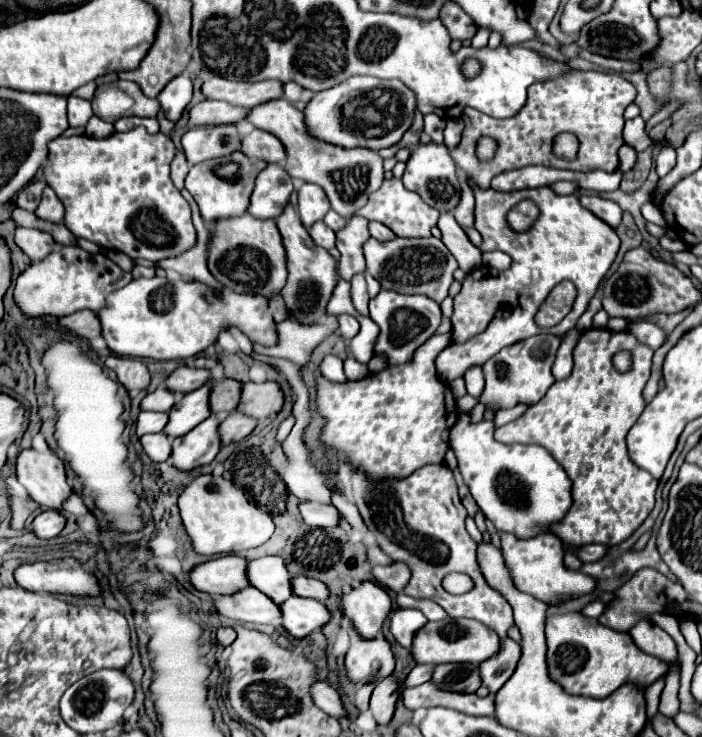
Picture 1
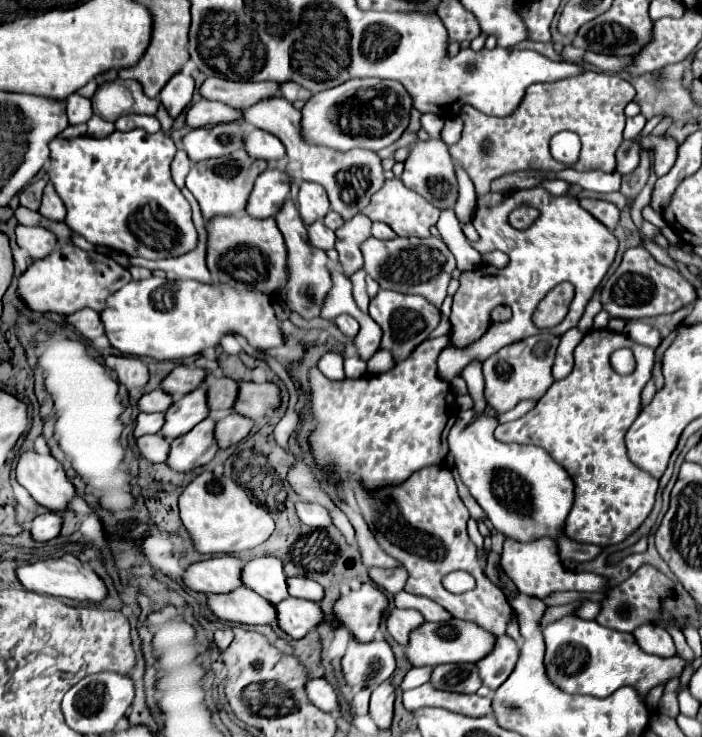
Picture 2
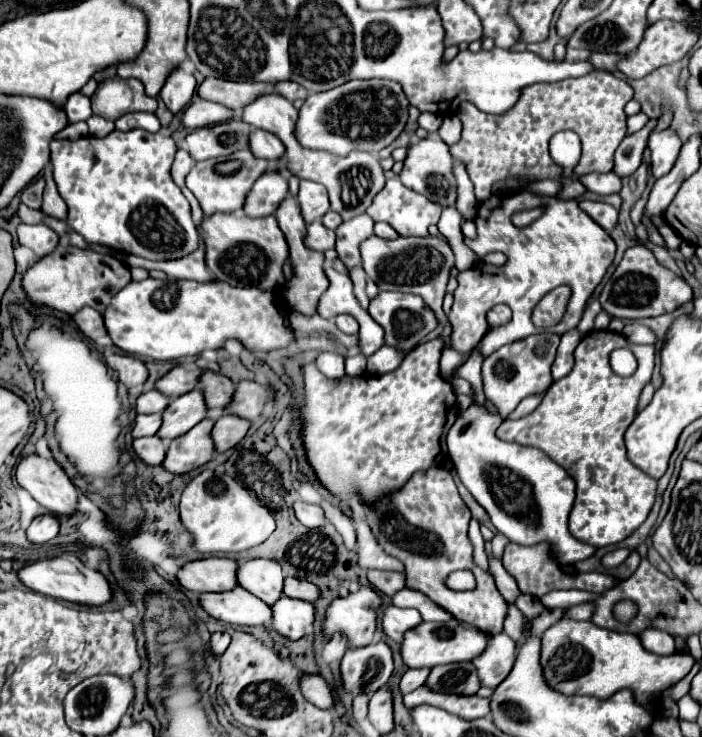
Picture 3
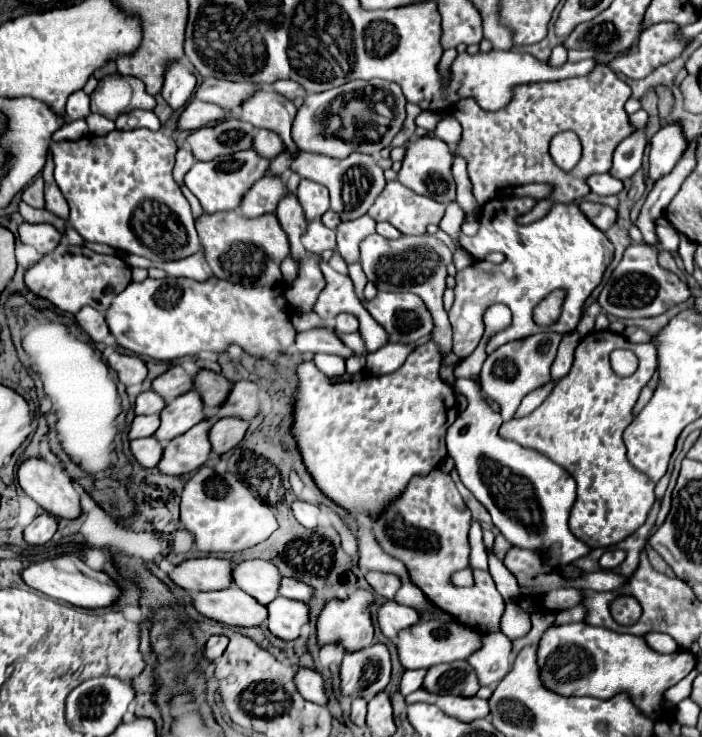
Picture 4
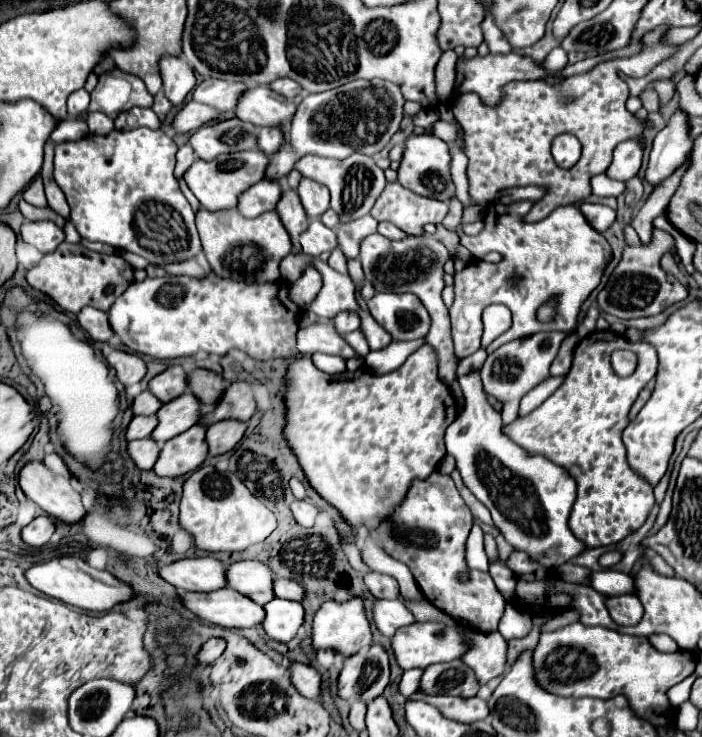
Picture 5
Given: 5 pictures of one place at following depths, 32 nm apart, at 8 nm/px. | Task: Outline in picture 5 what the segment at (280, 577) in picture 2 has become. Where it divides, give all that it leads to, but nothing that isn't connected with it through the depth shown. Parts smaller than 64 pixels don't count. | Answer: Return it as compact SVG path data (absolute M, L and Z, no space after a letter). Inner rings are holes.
M242 560L226 566L226 586L252 598L256 604L266 604L274 598L274 576L266 564Z

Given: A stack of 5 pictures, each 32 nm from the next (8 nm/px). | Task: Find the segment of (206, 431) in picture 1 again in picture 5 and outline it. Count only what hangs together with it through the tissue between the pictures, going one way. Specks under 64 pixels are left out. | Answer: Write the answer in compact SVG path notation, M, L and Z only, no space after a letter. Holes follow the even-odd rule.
M196 424L190 430L178 434L176 438L168 440L162 446L160 456L152 468L154 474L176 478L194 472L208 456L208 446L204 444L204 432L206 426Z

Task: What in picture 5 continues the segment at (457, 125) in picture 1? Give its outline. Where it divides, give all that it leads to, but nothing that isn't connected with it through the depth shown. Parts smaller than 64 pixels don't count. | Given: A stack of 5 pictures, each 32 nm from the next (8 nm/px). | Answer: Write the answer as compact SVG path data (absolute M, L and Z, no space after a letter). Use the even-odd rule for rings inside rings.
M438 120L438 122L432 126L430 132L432 132L434 136L442 138L444 142L452 142L452 140L456 138L456 126L452 126L452 124L448 124L448 122L442 122L442 120Z

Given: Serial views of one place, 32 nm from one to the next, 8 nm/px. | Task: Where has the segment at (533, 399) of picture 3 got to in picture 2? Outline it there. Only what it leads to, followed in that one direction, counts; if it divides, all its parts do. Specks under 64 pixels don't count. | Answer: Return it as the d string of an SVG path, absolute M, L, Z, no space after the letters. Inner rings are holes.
M524 400L524 402L520 402L514 410L506 412L506 414L500 414L500 416L498 416L498 420L500 420L500 422L510 422L510 420L516 420L516 418L524 416L526 412L530 412L530 410L536 406L536 402L538 402L538 400Z

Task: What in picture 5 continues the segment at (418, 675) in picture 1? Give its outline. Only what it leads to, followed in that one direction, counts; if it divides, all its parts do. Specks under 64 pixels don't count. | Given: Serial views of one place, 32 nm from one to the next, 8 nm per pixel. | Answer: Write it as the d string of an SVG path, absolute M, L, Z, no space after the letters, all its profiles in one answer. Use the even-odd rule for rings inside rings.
M406 670L404 676L402 676L402 682L400 682L400 692L408 698L412 696L416 690L418 690L418 680L422 676L422 670Z

